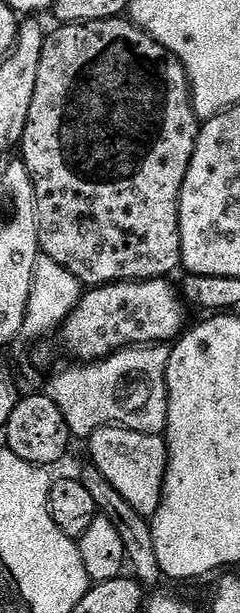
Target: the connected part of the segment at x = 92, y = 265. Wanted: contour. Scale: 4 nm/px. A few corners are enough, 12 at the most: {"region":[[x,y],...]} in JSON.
{"region":[[122,17],[62,23],[20,142],[83,286],[179,272],[200,119]]}

